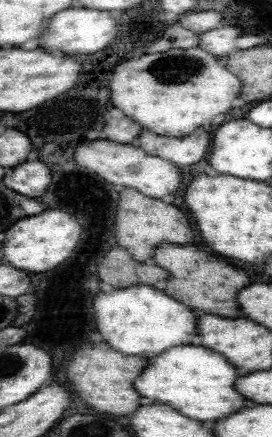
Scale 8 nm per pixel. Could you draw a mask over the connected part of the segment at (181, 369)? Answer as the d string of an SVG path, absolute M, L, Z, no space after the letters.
M183 345L163 351L163 355L155 355L151 367L139 375L139 383L135 383L135 387L139 387L145 397L167 403L169 407L179 407L179 411L183 411L183 415L191 415L191 419L215 421L239 411L245 405L245 397L233 389L233 381L237 377L237 369L231 369L223 355L205 347Z

